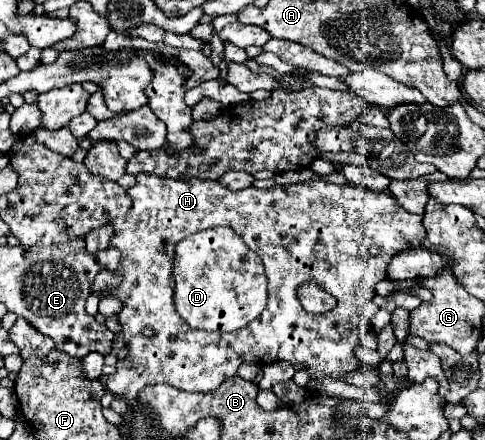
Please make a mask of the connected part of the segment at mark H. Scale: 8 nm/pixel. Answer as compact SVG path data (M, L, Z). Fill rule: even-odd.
M139 174L137 176L137 184L133 188L127 190L127 194L133 198L133 206L127 214L127 218L115 218L113 224L113 230L115 230L115 236L111 240L111 246L117 248L121 252L121 264L119 264L119 270L117 272L99 272L95 276L95 282L91 286L91 294L97 294L97 296L115 296L123 302L123 308L119 312L119 324L121 324L121 330L123 330L123 338L127 340L127 350L129 354L123 358L123 360L117 360L115 364L115 374L107 376L105 378L105 386L109 388L109 392L113 392L115 396L127 400L127 402L135 402L139 392L147 386L147 384L161 384L161 382L167 382L171 386L177 386L181 390L187 390L187 392L211 392L211 390L217 390L219 384L225 380L225 378L231 378L237 374L237 368L247 362L247 364L271 364L271 362L277 362L277 360L285 360L285 362L291 362L291 364L303 364L305 370L309 372L311 378L319 380L319 378L343 378L345 374L353 372L357 368L357 356L355 356L355 346L359 344L359 338L365 330L371 328L371 318L373 314L379 310L375 304L373 304L373 296L375 296L375 284L385 278L385 266L387 262L391 260L393 254L399 254L401 250L409 250L409 248L419 248L421 246L421 240L425 238L425 228L423 228L423 222L421 222L421 216L419 214L411 214L407 212L403 206L399 206L399 202L387 194L387 192L375 192L375 190L367 190L367 188L359 188L359 186L351 186L351 184L331 184L331 182L309 182L309 184L291 184L291 186L273 186L269 190L259 190L255 186L251 188L243 188L243 190L229 190L225 186L221 186L219 182L203 182L203 180L171 180L171 178L159 178L155 174ZM213 226L231 226L237 234L243 236L243 240L247 242L247 246L251 246L251 250L255 250L261 260L265 262L265 274L267 274L267 290L269 290L269 302L267 302L267 308L263 310L263 314L259 318L255 318L253 322L249 322L243 330L237 330L237 332L223 332L223 334L215 334L215 332L205 332L205 330L195 330L195 328L189 328L181 318L179 314L175 312L173 308L173 302L171 302L171 266L173 266L173 250L175 250L175 244L199 230L207 230L207 228L213 228ZM371 248L379 248L381 254L373 256L369 250ZM305 280L317 280L331 296L337 298L337 306L327 312L327 314L309 314L303 310L299 298L297 298L297 286L303 284ZM145 326L151 326L157 334L155 338L145 338L141 334L141 330Z

